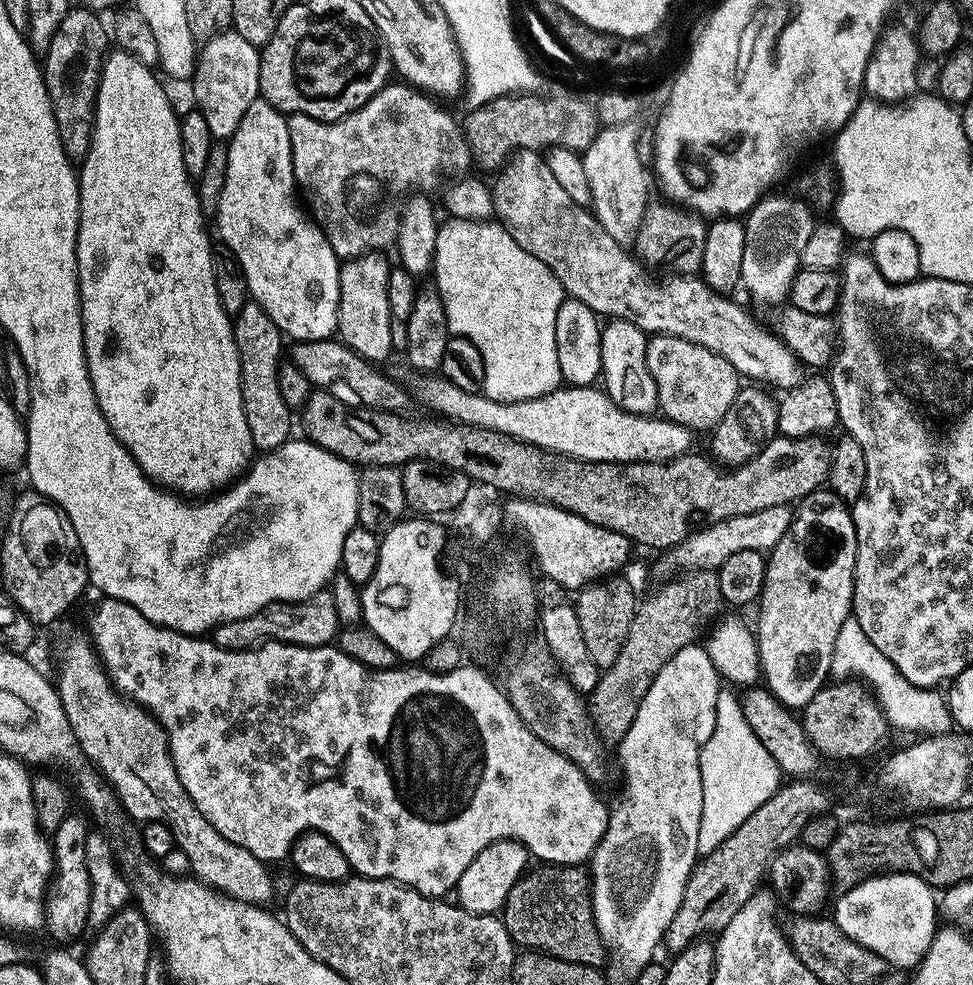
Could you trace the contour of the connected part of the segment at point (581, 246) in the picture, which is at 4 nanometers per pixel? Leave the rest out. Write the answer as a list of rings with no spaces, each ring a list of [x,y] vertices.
[[[513,151],[500,174],[496,184],[491,185],[495,219],[507,228],[522,250],[534,254],[556,275],[569,297],[584,302],[598,317],[634,322],[643,332],[677,336],[706,346],[706,350],[726,358],[741,377],[752,382],[789,390],[805,379],[805,369],[780,337],[759,328],[751,314],[732,298],[716,292],[695,275],[672,274],[667,277],[669,280],[655,280],[625,245],[602,228],[588,208],[578,206],[562,190],[539,151]]]

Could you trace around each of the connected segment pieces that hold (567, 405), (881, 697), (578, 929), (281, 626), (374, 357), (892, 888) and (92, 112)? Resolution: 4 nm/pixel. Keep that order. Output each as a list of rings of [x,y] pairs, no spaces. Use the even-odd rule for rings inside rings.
[[[432,374],[418,392],[418,400],[428,408],[441,412],[441,417],[449,418],[458,424],[471,424],[474,428],[482,430],[494,430],[503,436],[509,436],[511,440],[526,442],[533,449],[545,448],[548,454],[555,454],[560,458],[571,458],[574,460],[590,460],[593,462],[606,462],[607,464],[642,464],[654,462],[655,464],[666,464],[679,456],[689,455],[694,438],[691,428],[675,424],[673,420],[661,419],[661,424],[651,416],[636,416],[627,412],[625,408],[615,404],[607,392],[596,386],[573,387],[560,386],[556,391],[546,393],[544,396],[530,398],[526,401],[504,402],[492,401],[490,397],[480,392],[467,392],[458,390],[454,382]]]
[[[855,617],[842,624],[831,656],[831,677],[836,680],[858,679],[871,687],[891,729],[920,732],[916,734],[946,736],[953,731],[952,715],[948,701],[937,689],[920,688],[906,681],[898,668],[874,646],[874,642],[862,632]]]
[[[583,865],[538,867],[520,877],[502,909],[502,919],[513,943],[521,949],[543,952],[560,961],[601,969],[607,952],[593,918],[589,873]]]
[[[327,588],[315,592],[308,600],[302,600],[298,603],[271,603],[270,606],[256,611],[254,615],[248,615],[244,619],[234,619],[228,623],[220,624],[219,627],[213,629],[212,640],[213,643],[224,649],[248,649],[270,641],[279,644],[302,645],[304,648],[318,648],[333,643],[339,630],[340,625],[336,606],[334,606],[333,602],[333,594],[331,589]]]
[[[368,252],[340,265],[340,297],[336,332],[347,348],[353,348],[363,360],[381,362],[394,352],[392,347],[392,315],[388,274],[390,263],[387,255]]]
[[[909,872],[872,876],[847,889],[836,904],[834,921],[842,934],[880,955],[893,969],[915,969],[938,930],[938,896],[931,884]]]
[[[79,6],[69,7],[66,18],[58,26],[47,52],[42,56],[44,85],[52,103],[54,122],[58,126],[58,138],[62,142],[62,150],[73,162],[83,161],[92,145],[92,127],[96,124],[96,91],[100,85],[100,72],[104,69],[104,61],[110,51],[110,32],[104,29],[101,17],[91,8]]]

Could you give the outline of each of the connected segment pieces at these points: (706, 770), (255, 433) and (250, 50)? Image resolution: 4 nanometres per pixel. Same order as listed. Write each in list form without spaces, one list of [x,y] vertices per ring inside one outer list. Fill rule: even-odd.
[[[722,694],[718,698],[714,730],[705,739],[700,750],[700,773],[702,774],[702,818],[698,826],[698,850],[700,856],[705,856],[718,846],[722,846],[722,842],[726,842],[726,838],[730,838],[730,834],[734,834],[738,826],[742,826],[742,822],[750,818],[750,814],[754,814],[758,806],[765,804],[782,784],[780,767],[776,765],[774,758],[770,758],[766,746],[762,746],[758,738],[754,738],[754,730],[746,722],[740,701],[735,695],[732,697]]]
[[[250,302],[234,318],[232,333],[236,339],[236,349],[240,355],[240,381],[242,382],[242,402],[246,410],[246,426],[250,426],[250,438],[257,453],[273,452],[284,445],[293,435],[293,409],[286,406],[278,387],[278,370],[282,363],[280,351],[286,343],[274,318],[255,302]]]
[[[235,30],[220,32],[214,38],[203,41],[196,57],[195,72],[190,79],[192,96],[196,99],[195,107],[199,109],[202,118],[206,118],[206,126],[210,126],[210,134],[217,141],[227,141],[238,130],[238,122],[246,114],[250,102],[260,96],[260,54],[261,49],[250,43],[242,34]]]

